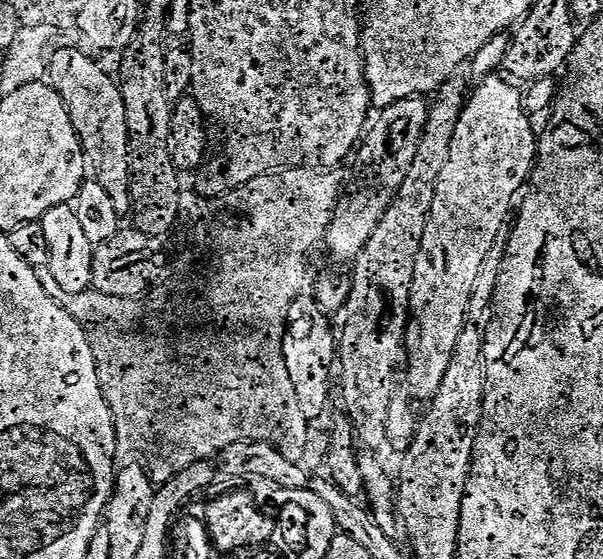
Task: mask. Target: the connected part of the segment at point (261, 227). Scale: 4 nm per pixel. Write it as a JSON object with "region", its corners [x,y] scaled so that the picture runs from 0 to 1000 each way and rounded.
{"region":[[[491,302],[448,306],[426,315],[425,320],[411,320],[400,335],[386,335],[381,342],[355,345],[338,342],[335,335],[325,331],[302,333],[294,343],[294,374],[287,381],[287,401],[272,422],[274,435],[280,440],[280,472],[275,478],[272,472],[265,490],[242,506],[232,521],[222,521],[217,528],[177,528],[172,521],[146,510],[124,515],[101,513],[73,474],[60,479],[65,510],[71,510],[71,517],[78,517],[83,531],[98,538],[98,546],[104,546],[104,553],[111,553],[124,567],[124,574],[131,574],[141,606],[148,614],[154,649],[161,655],[167,694],[187,741],[187,773],[194,784],[196,809],[202,816],[207,812],[217,826],[227,828],[226,848],[242,866],[267,864],[277,853],[284,853],[284,846],[303,839],[313,828],[328,826],[345,807],[360,807],[365,800],[390,803],[398,796],[423,792],[458,809],[474,826],[498,823],[506,801],[506,785],[516,766],[506,755],[489,689],[483,682],[483,667],[476,660],[473,589],[476,565],[489,546],[501,540],[499,526],[504,530],[512,512],[512,481],[519,474],[519,451],[526,447],[532,429],[552,365],[554,340],[554,322],[546,322],[537,311]]]}

